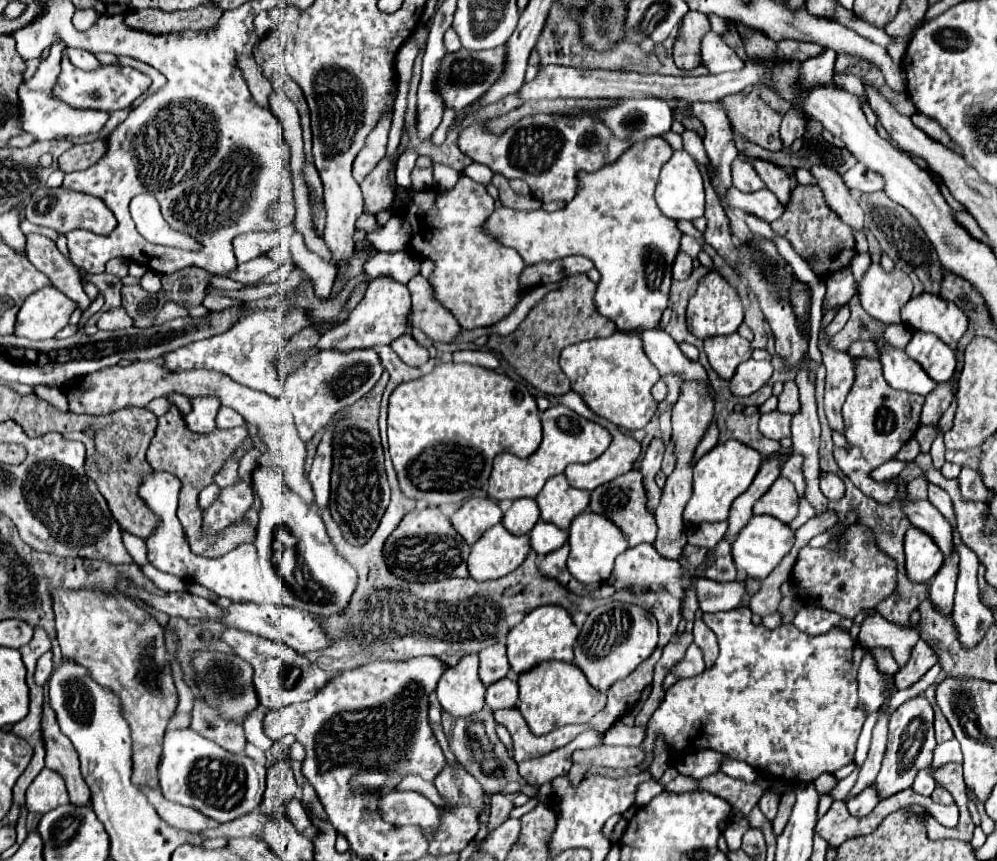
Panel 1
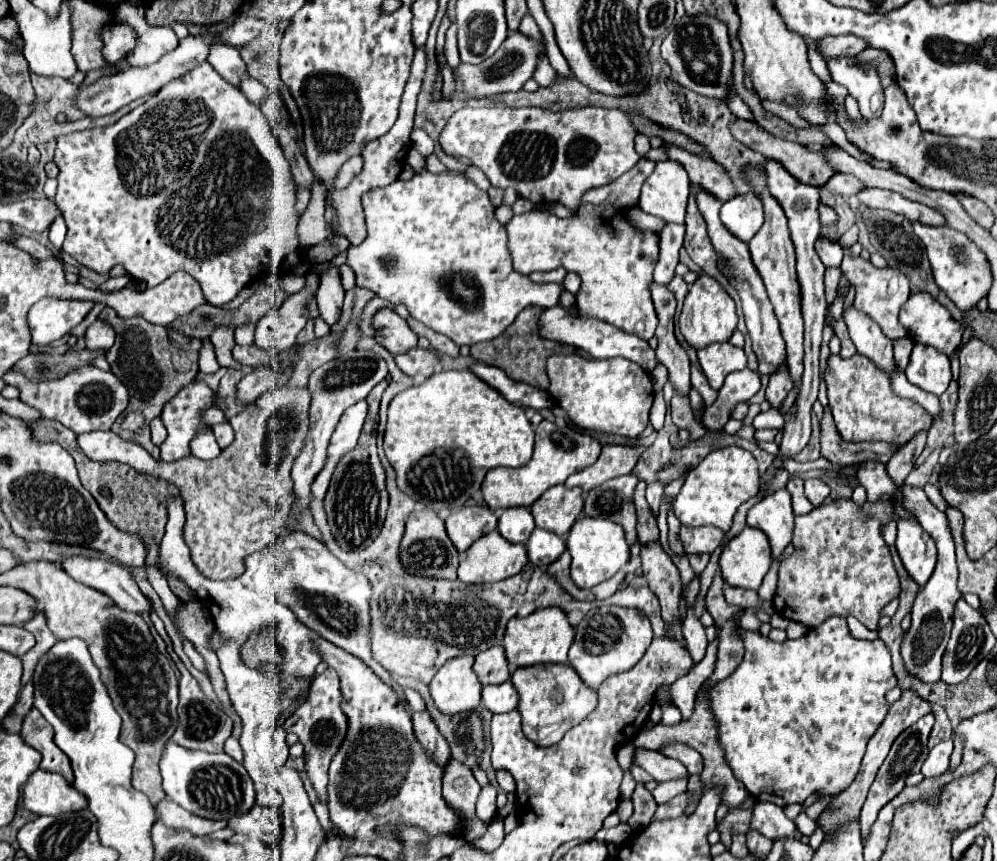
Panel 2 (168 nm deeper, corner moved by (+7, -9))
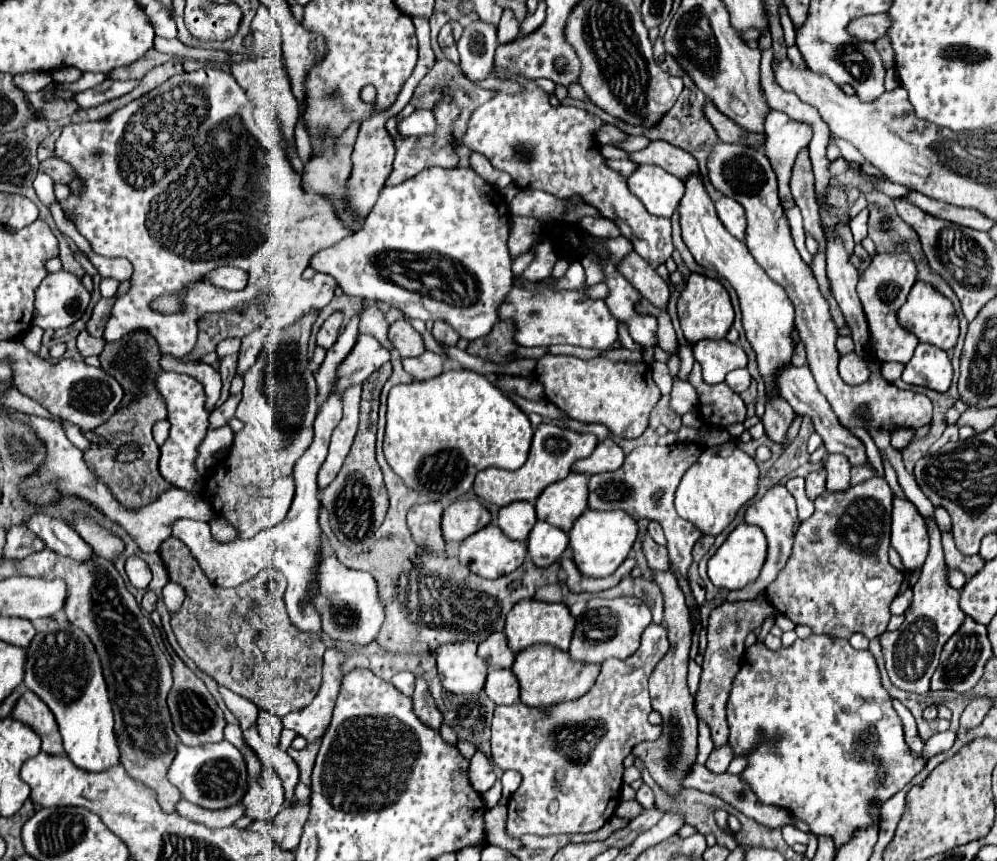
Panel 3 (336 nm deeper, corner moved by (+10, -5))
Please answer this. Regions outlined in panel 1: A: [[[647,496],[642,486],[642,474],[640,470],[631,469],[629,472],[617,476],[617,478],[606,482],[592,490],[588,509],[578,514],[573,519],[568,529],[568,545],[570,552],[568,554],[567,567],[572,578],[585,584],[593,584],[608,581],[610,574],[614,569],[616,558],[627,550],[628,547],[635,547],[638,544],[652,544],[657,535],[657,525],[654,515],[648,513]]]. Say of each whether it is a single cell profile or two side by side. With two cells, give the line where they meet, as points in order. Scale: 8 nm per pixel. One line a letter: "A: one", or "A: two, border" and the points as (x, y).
A: two, border (587, 509), (607, 517), (622, 532), (628, 546)

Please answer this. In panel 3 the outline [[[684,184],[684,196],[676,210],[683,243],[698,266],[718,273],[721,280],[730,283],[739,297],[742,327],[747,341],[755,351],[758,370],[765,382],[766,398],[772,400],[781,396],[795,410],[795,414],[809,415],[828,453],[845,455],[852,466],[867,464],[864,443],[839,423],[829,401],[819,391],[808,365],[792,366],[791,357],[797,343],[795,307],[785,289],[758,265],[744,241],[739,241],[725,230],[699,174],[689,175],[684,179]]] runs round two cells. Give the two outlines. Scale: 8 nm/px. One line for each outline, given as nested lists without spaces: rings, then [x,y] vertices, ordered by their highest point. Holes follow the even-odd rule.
[[[699,174],[689,175],[684,179],[684,184],[684,196],[676,210],[683,243],[698,266],[718,273],[721,280],[726,280],[733,287],[739,297],[745,337],[755,351],[758,370],[765,382],[765,396],[768,400],[780,397],[776,389],[776,376],[785,367],[792,366],[791,357],[797,343],[795,307],[785,289],[758,265],[745,242],[725,230]]]
[[[807,364],[802,367],[788,366],[780,371],[776,376],[776,389],[779,390],[782,399],[785,399],[786,403],[789,403],[792,409],[795,410],[795,414],[800,413],[811,417],[815,424],[815,432],[821,436],[822,443],[825,444],[828,453],[845,455],[852,466],[867,464],[868,459],[864,443],[839,423],[829,401],[819,391],[817,382],[815,382],[815,378]]]

